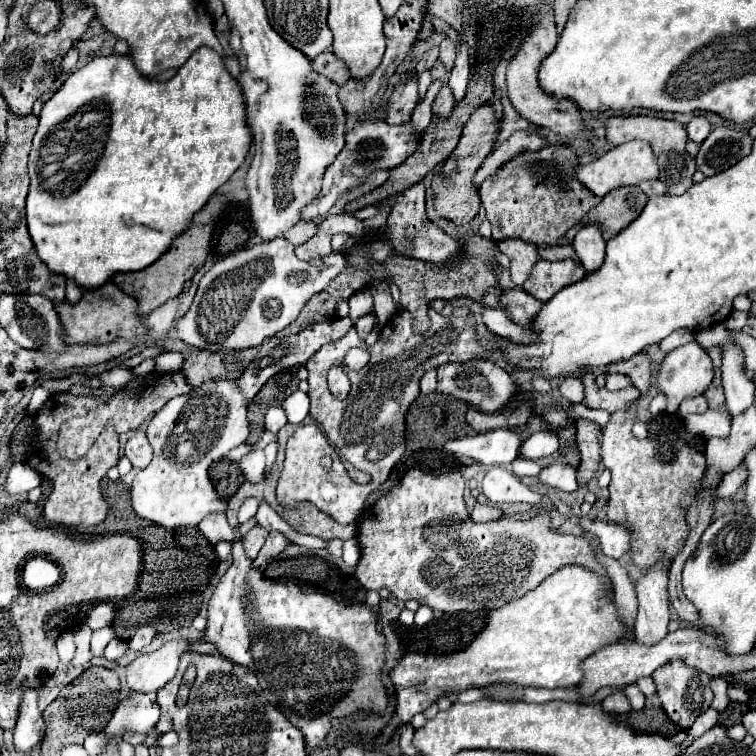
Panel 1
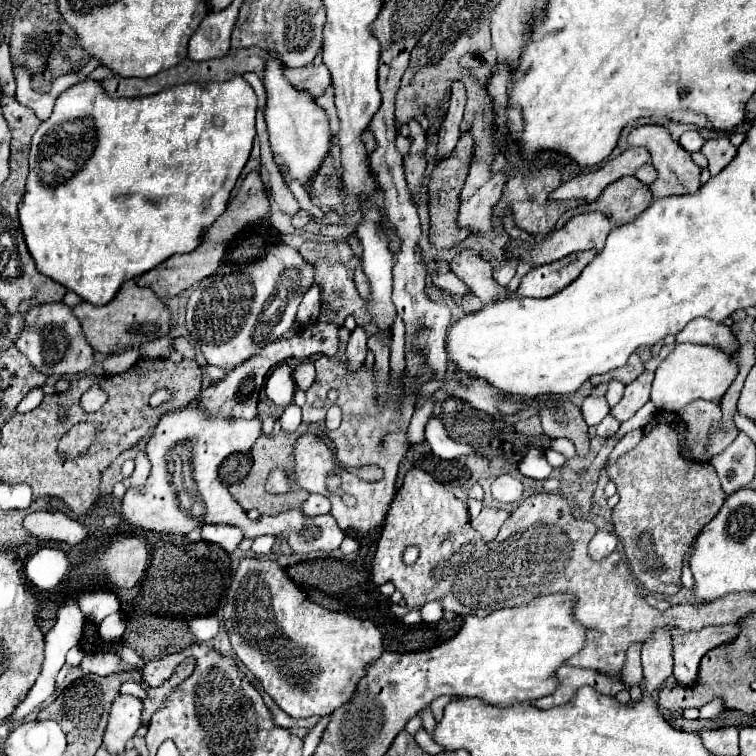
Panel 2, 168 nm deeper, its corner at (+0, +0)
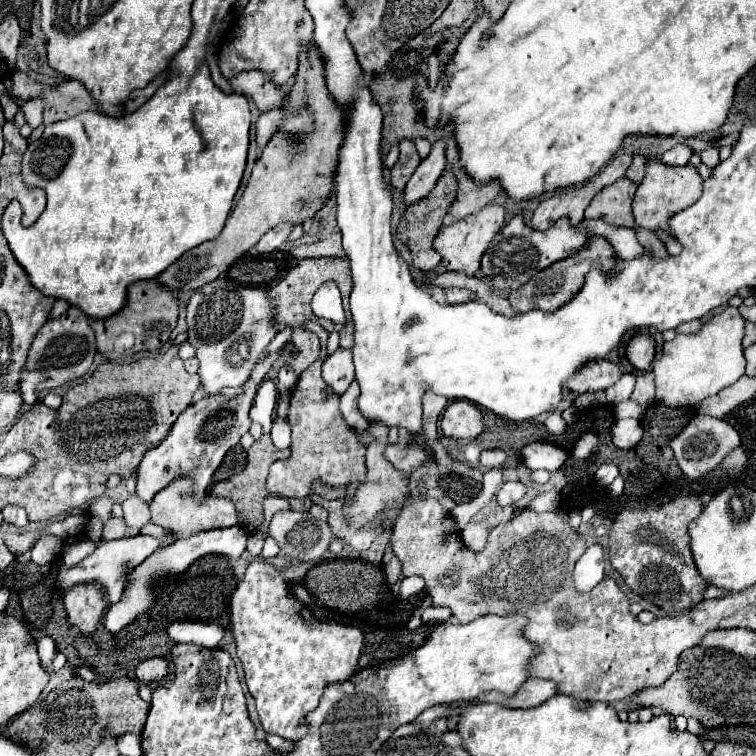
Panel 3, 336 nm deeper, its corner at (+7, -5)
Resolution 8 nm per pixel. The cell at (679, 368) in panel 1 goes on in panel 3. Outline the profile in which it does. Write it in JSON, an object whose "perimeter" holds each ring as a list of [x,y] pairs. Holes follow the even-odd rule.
{"perimeter":[[[727,307],[711,321],[703,323],[703,327],[693,335],[677,335],[673,341],[665,341],[663,353],[653,363],[655,385],[657,385],[657,401],[669,407],[695,407],[705,397],[717,395],[727,385],[733,385],[745,373],[745,357],[743,357],[743,317],[735,307]]]}

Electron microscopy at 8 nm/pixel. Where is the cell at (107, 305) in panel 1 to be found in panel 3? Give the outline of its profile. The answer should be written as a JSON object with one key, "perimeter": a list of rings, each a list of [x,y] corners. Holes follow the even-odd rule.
{"perimeter":[[[157,279],[137,281],[129,285],[127,297],[129,299],[127,299],[125,309],[121,309],[117,315],[109,319],[99,319],[99,321],[91,319],[91,327],[97,335],[97,349],[103,357],[109,357],[111,361],[125,359],[139,351],[161,349],[169,341],[169,335],[177,325],[177,317],[179,317],[177,297],[171,289],[161,285]]]}

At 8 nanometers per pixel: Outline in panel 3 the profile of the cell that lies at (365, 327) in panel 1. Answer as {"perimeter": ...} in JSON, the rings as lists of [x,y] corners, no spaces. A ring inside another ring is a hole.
{"perimeter":[[[337,349],[333,355],[329,355],[323,363],[323,379],[331,387],[335,395],[343,395],[351,381],[355,379],[353,371],[353,359],[349,355],[349,349]]]}

